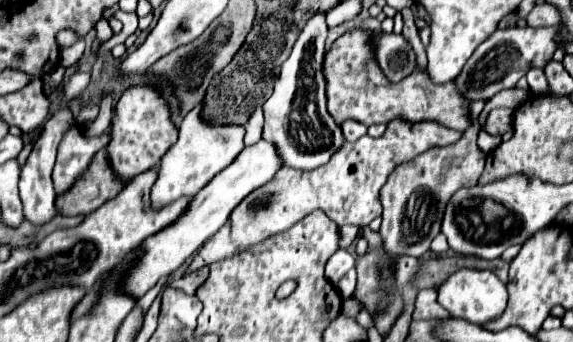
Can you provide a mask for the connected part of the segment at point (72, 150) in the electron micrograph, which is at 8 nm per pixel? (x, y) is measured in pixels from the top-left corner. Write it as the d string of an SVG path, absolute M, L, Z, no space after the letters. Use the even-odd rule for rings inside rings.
M73 126L59 144L57 162L52 172L55 192L61 194L67 188L71 188L75 178L89 166L93 154L101 150L107 142L109 142L107 132L97 138L85 138L83 132L77 126Z

